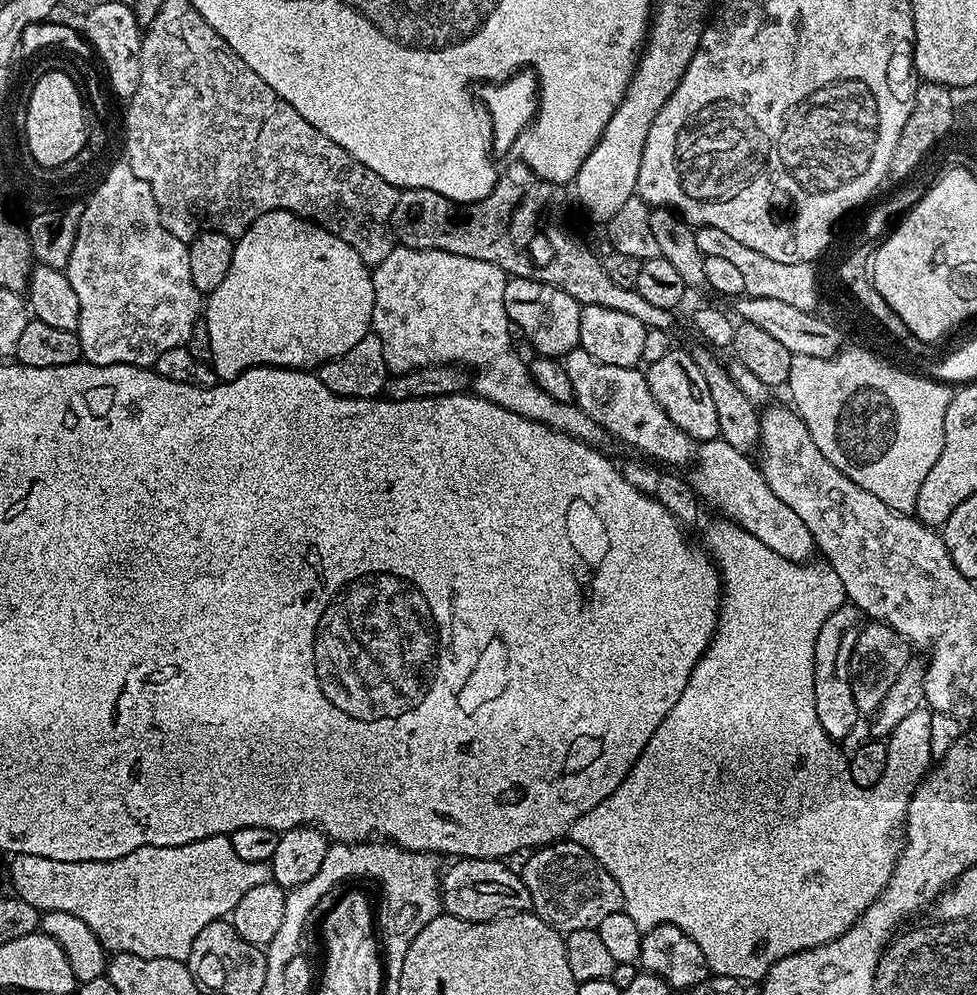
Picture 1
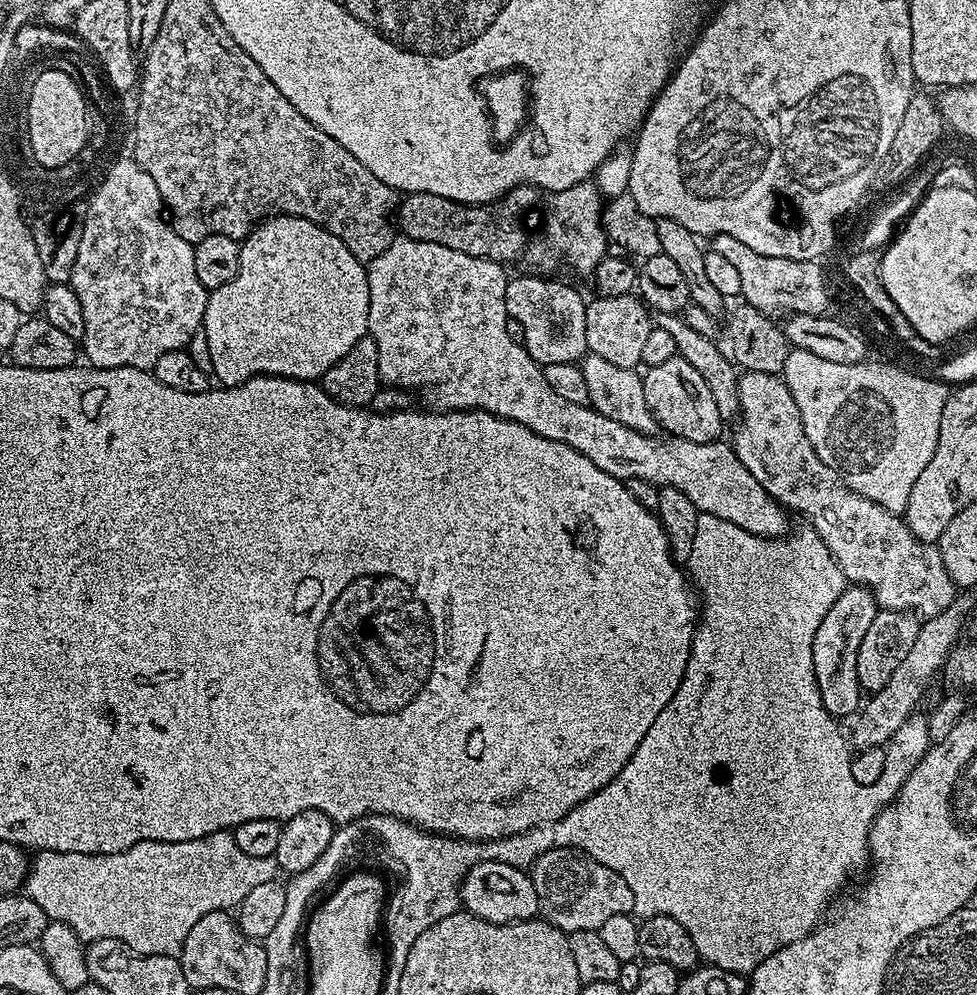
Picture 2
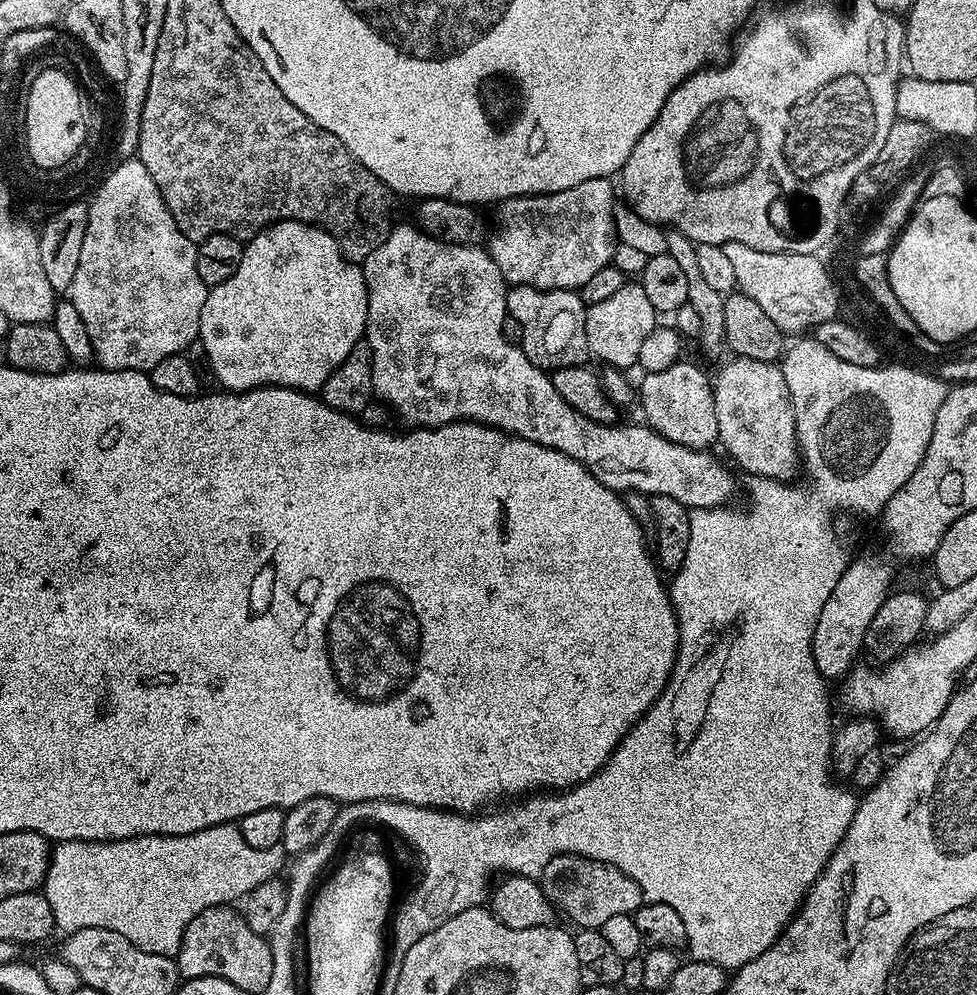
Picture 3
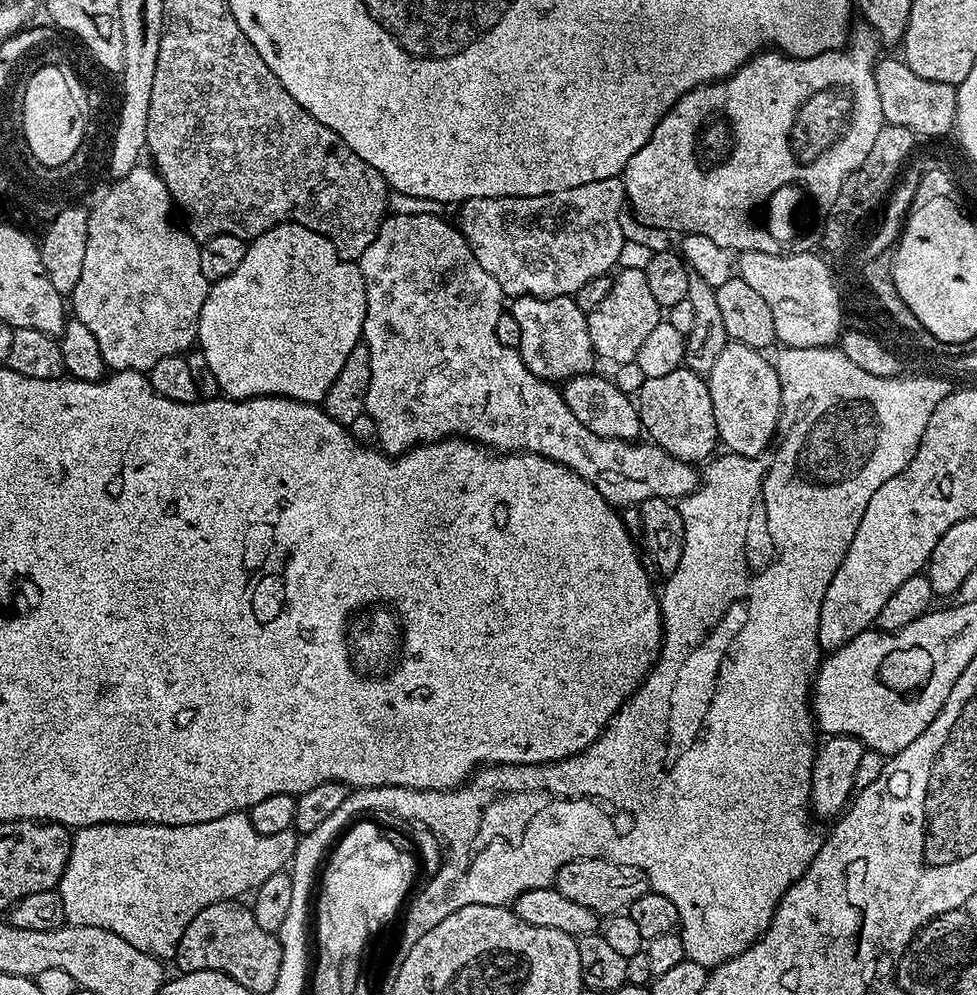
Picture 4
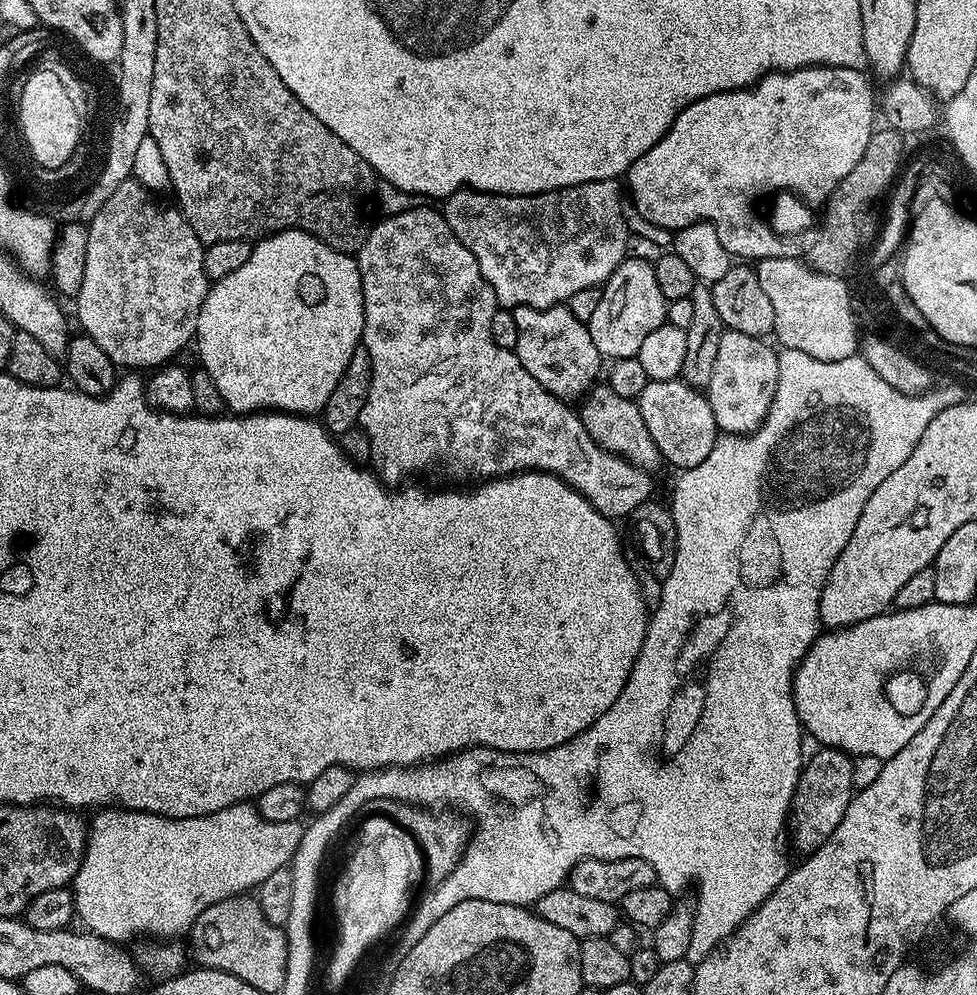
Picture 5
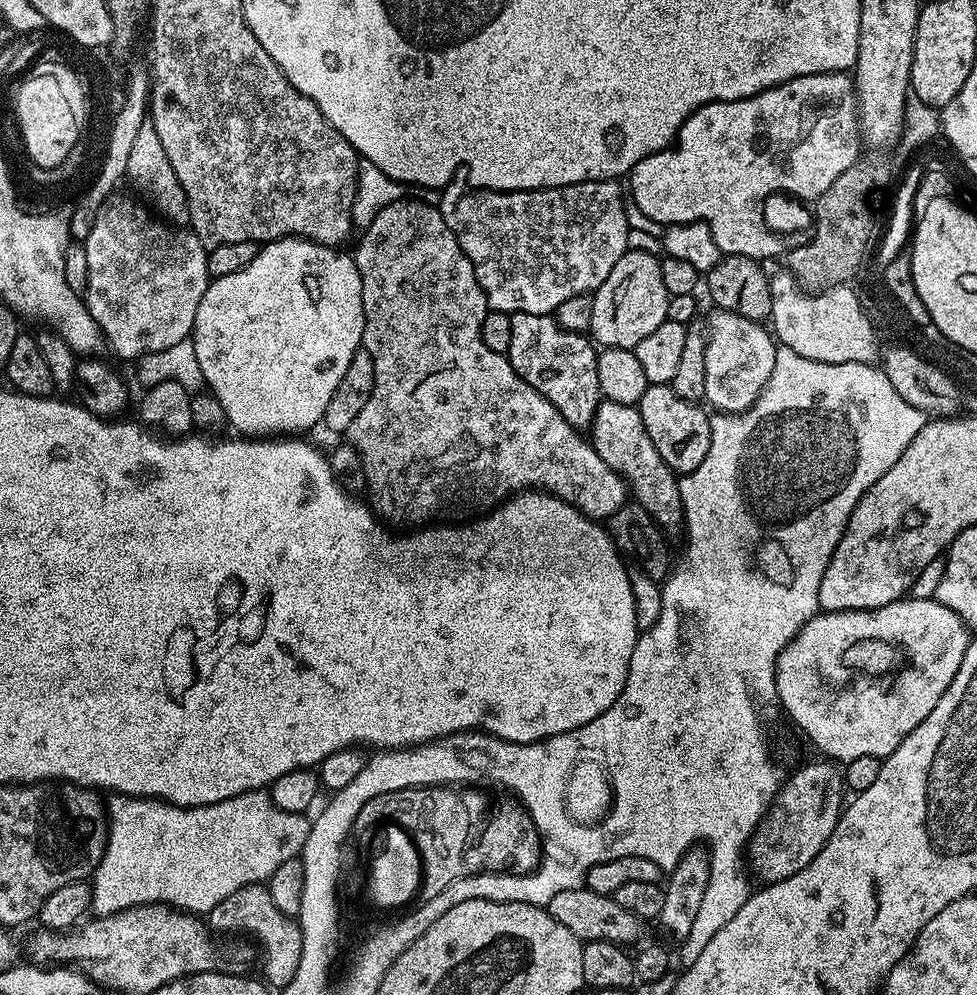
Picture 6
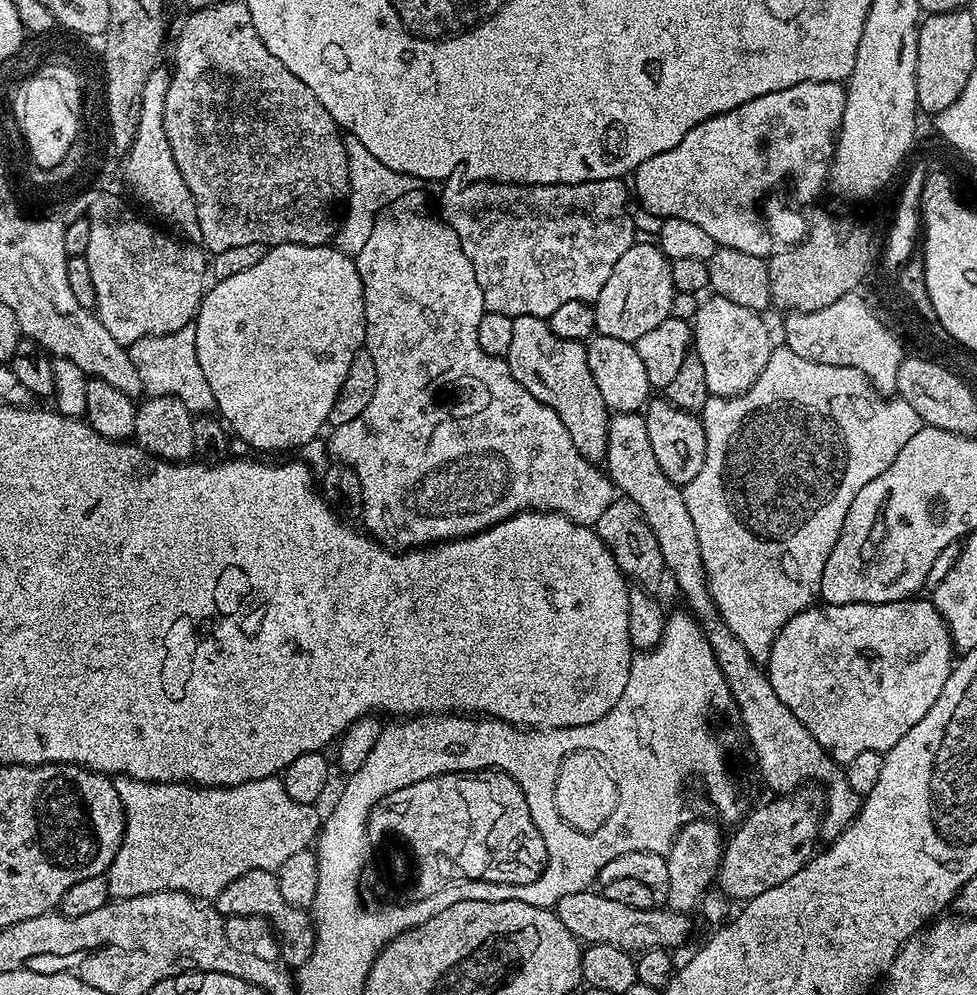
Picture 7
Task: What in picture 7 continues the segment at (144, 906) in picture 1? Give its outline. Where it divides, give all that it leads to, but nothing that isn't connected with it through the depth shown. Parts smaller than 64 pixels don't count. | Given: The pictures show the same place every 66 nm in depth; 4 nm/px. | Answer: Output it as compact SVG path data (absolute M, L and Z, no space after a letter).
M265 775L262 778L239 784L233 788L205 788L203 786L193 786L187 782L150 784L142 780L129 780L127 778L121 779L118 787L120 801L124 807L124 837L120 843L118 854L106 873L109 897L118 900L134 898L142 894L154 894L155 892L185 892L186 895L195 896L201 900L215 901L216 896L222 894L222 890L226 890L226 886L230 886L230 882L234 882L234 878L238 878L250 870L266 870L267 872L279 870L282 862L286 862L286 858L298 854L298 850L309 847L315 841L322 823L321 813L316 813L317 809L311 804L294 802L286 794L283 779L276 776Z

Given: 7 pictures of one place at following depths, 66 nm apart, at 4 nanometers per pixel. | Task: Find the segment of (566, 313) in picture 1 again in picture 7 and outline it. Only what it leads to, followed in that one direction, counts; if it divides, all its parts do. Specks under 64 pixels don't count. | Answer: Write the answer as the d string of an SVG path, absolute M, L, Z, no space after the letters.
M518 316L513 322L510 348L506 357L513 378L538 402L550 406L570 434L578 454L600 462L607 454L607 430L610 411L591 376L587 365L587 347L579 340L563 340L548 329L547 319Z

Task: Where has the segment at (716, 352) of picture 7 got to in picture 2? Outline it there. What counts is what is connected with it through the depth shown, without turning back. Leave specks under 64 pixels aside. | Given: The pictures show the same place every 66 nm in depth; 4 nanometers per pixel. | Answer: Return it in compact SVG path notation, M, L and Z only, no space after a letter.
M745 371L739 379L740 425L736 428L734 447L742 466L746 466L746 470L750 470L754 478L758 478L766 494L773 496L785 509L793 508L806 519L812 520L811 531L816 533L819 543L838 561L845 579L849 583L868 588L879 609L911 612L920 610L923 613L921 615L927 618L947 607L956 595L956 587L942 563L939 547L912 535L907 523L897 513L870 502L870 498L862 498L862 494L854 494L854 490L844 485L841 473L833 465L824 464L822 458L818 458L814 446L810 446L810 438L806 438L798 406L788 385L779 375Z

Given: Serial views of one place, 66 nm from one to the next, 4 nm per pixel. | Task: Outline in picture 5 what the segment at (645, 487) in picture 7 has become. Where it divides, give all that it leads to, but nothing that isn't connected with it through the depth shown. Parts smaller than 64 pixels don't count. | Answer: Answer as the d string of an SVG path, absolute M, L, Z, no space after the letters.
M596 384L585 393L578 408L580 420L586 427L594 442L598 442L603 449L622 457L624 460L637 465L647 472L654 472L662 457L657 448L657 443L650 435L650 430L643 421L639 403L632 398L620 396L608 384Z

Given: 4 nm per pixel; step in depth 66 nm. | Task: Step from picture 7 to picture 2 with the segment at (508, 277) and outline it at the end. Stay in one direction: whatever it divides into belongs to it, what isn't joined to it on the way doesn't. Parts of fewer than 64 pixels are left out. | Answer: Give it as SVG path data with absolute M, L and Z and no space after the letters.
M585 182L578 186L570 186L570 190L558 190L547 197L544 204L544 229L540 232L540 240L527 245L526 256L540 274L556 274L559 268L569 268L572 272L590 274L602 262L609 251L610 241L603 226L602 193L595 183Z

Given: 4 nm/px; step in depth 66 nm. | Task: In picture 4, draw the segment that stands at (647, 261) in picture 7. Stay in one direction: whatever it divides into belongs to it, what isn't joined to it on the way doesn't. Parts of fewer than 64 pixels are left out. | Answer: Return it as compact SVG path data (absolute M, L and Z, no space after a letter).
M643 267L623 268L615 273L610 294L606 294L606 302L602 302L596 312L587 313L592 349L601 361L609 360L613 366L635 361L650 330L662 323L662 310L658 302L654 302L654 293L646 282Z

